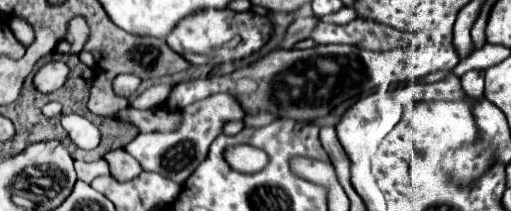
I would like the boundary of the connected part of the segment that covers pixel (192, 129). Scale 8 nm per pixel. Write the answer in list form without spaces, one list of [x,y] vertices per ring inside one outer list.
[[[210,95],[202,101],[188,105],[180,113],[182,113],[182,121],[174,131],[142,133],[124,147],[130,155],[134,155],[140,161],[144,171],[156,171],[176,181],[178,185],[182,185],[192,175],[192,171],[206,159],[212,141],[222,133],[224,125],[230,121],[244,119],[244,111],[240,109],[238,101],[232,95]]]

